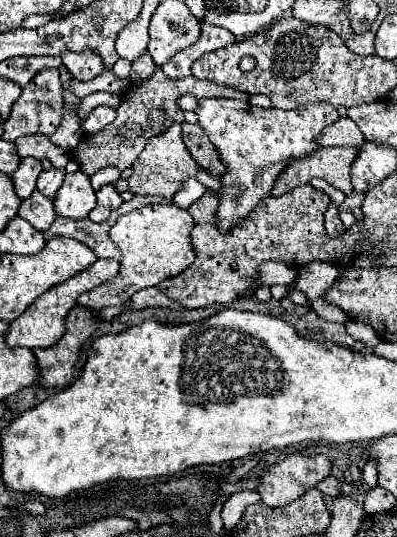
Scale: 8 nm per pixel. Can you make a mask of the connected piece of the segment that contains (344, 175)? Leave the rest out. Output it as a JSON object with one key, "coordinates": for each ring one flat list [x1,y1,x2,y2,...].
{"coordinates":[[330,146,330,148,320,148,308,158,294,160,288,164,286,172,282,172,274,184,272,194,282,196,296,186,310,184,312,178,322,178,330,186,342,190,346,196,354,192,350,184,350,168,358,156,360,148,356,146]]}

